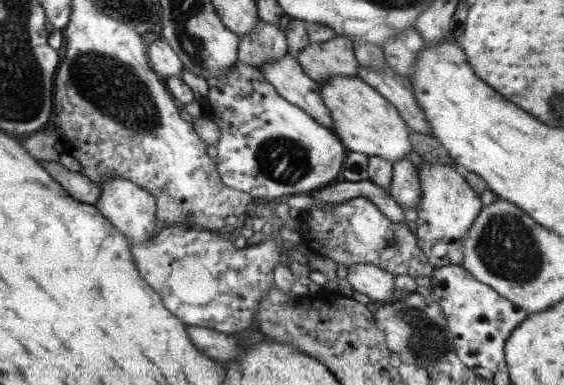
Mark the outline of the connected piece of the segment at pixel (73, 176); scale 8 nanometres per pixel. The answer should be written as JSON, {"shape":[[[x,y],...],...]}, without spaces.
{"shape":[[[57,162],[42,163],[48,175],[72,198],[86,205],[96,205],[101,195],[101,188],[79,172],[71,172]]]}

